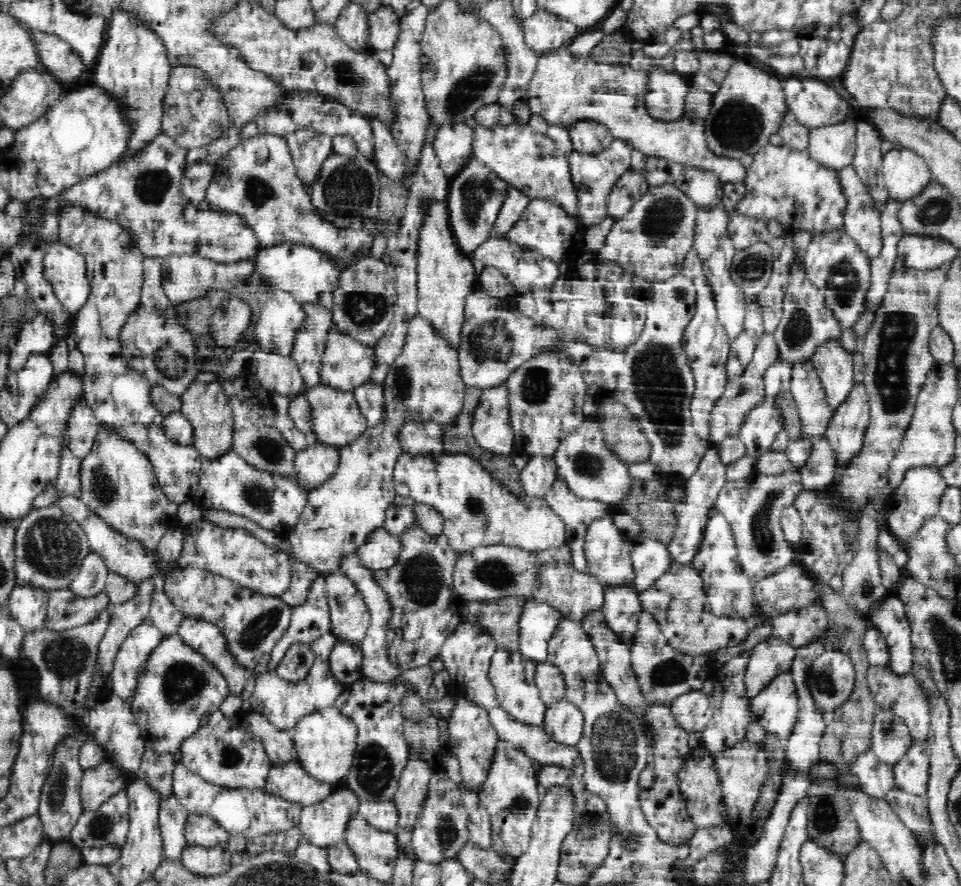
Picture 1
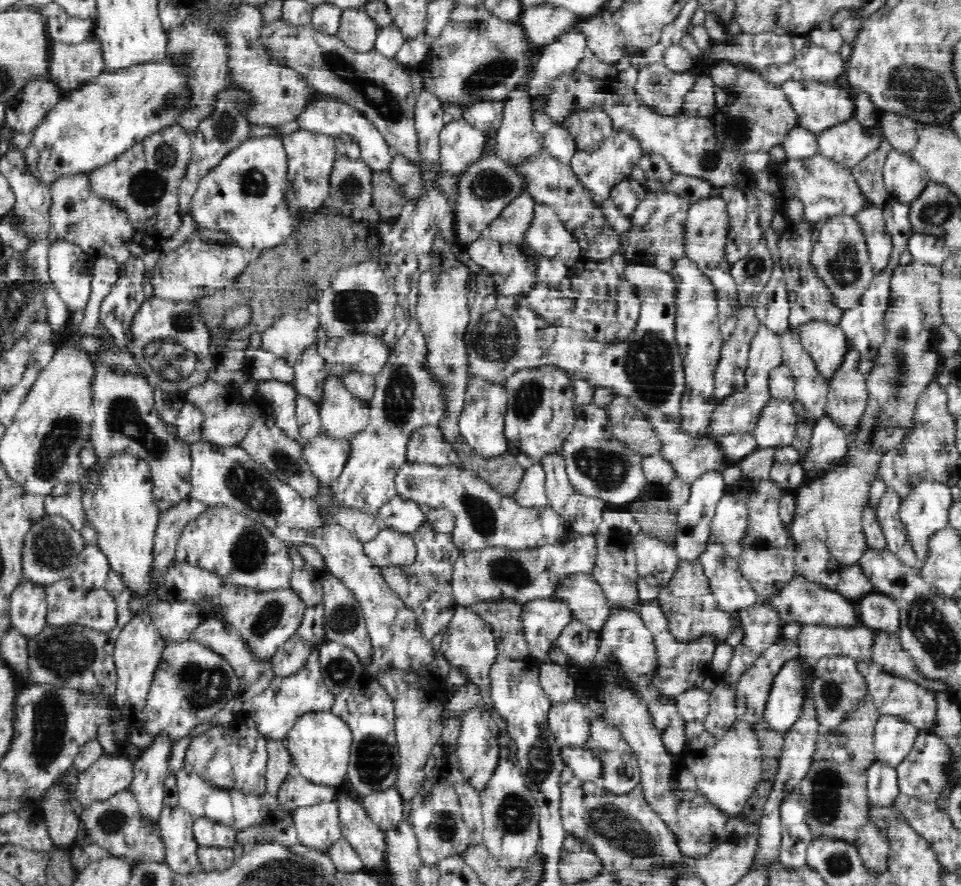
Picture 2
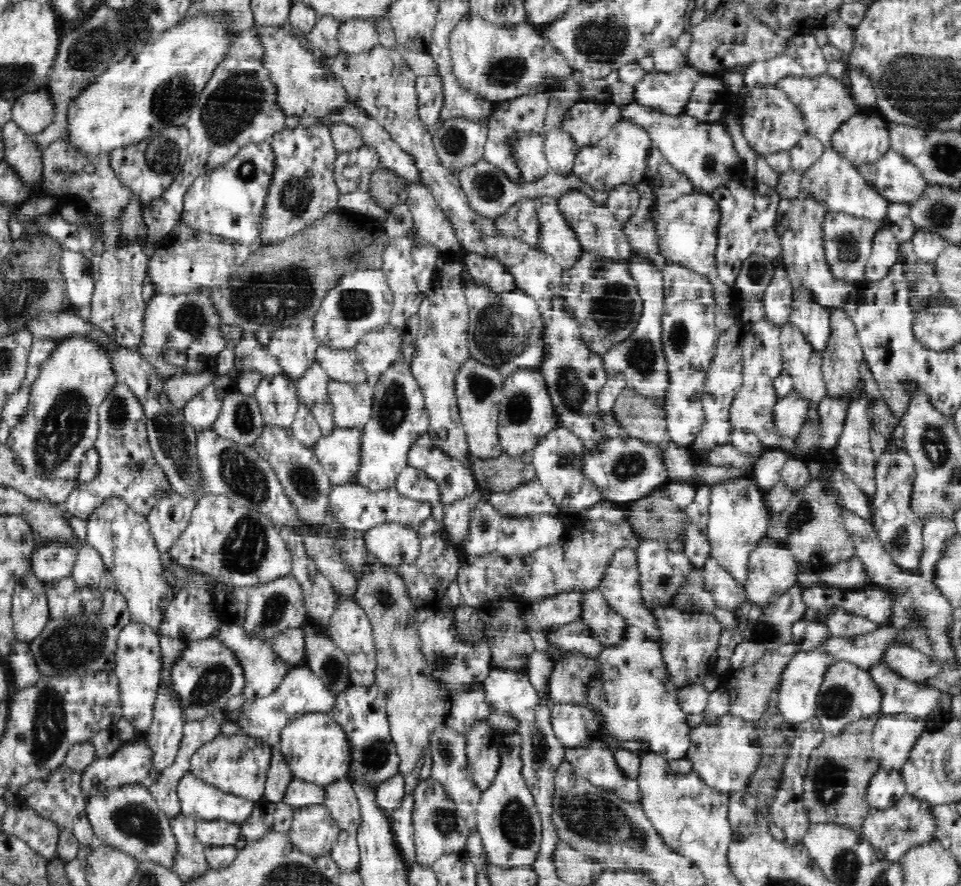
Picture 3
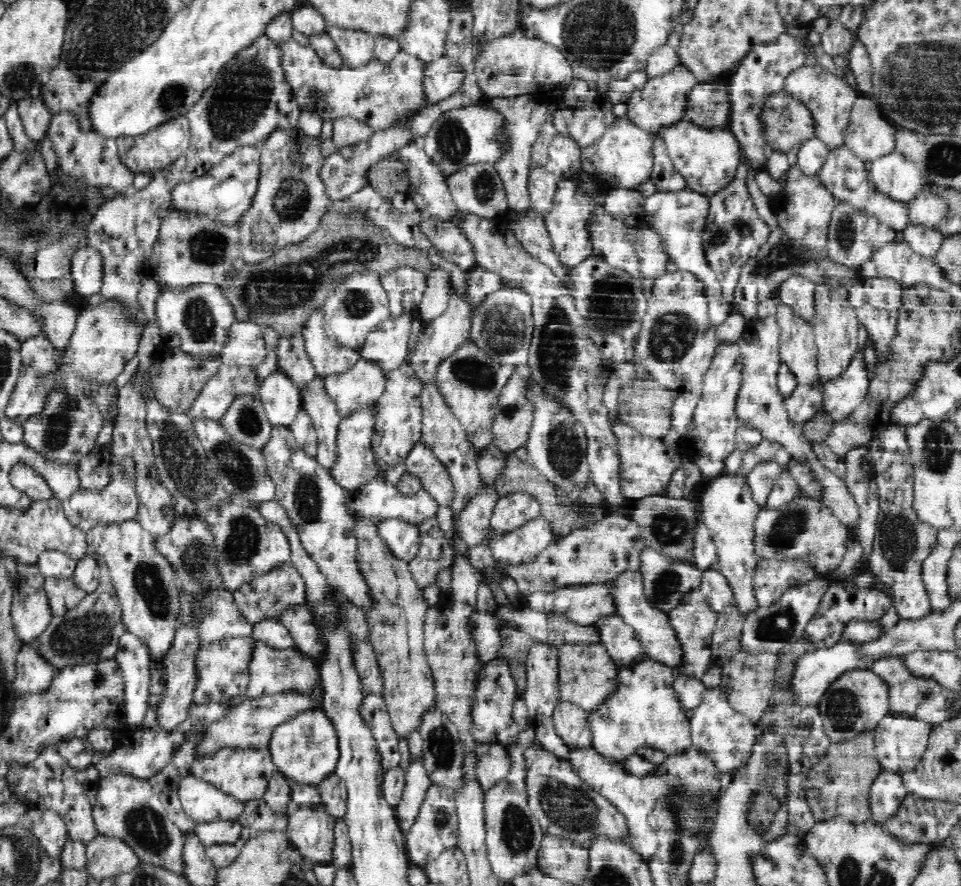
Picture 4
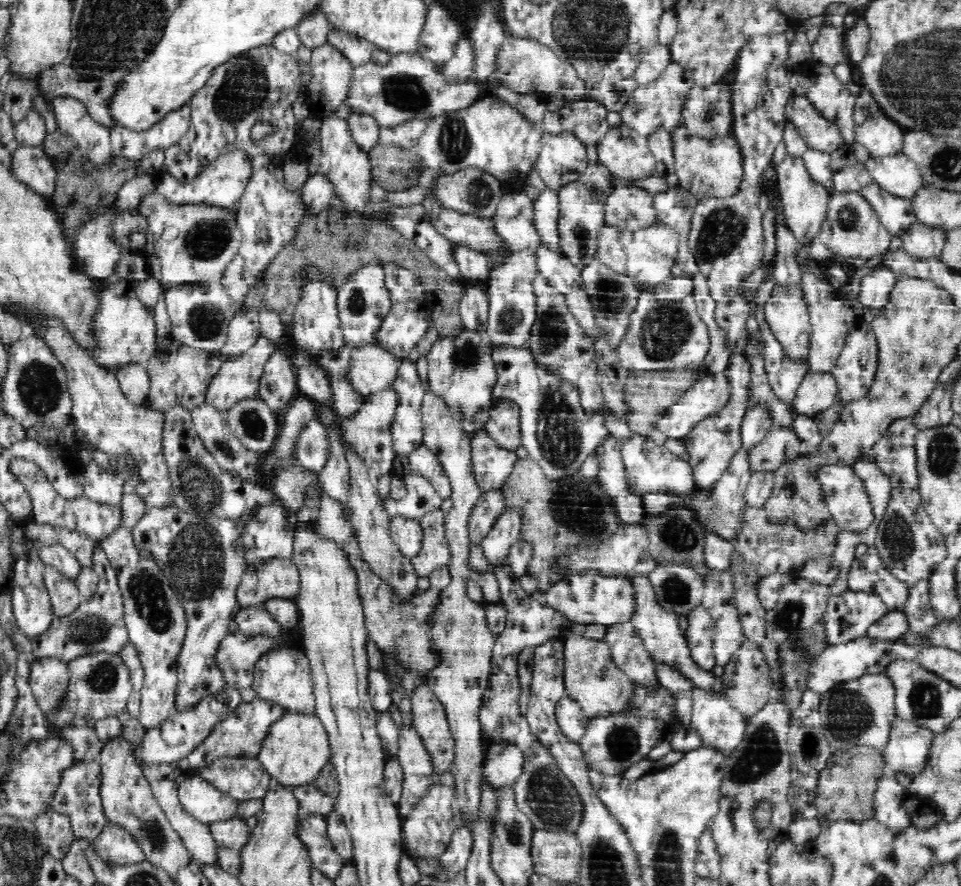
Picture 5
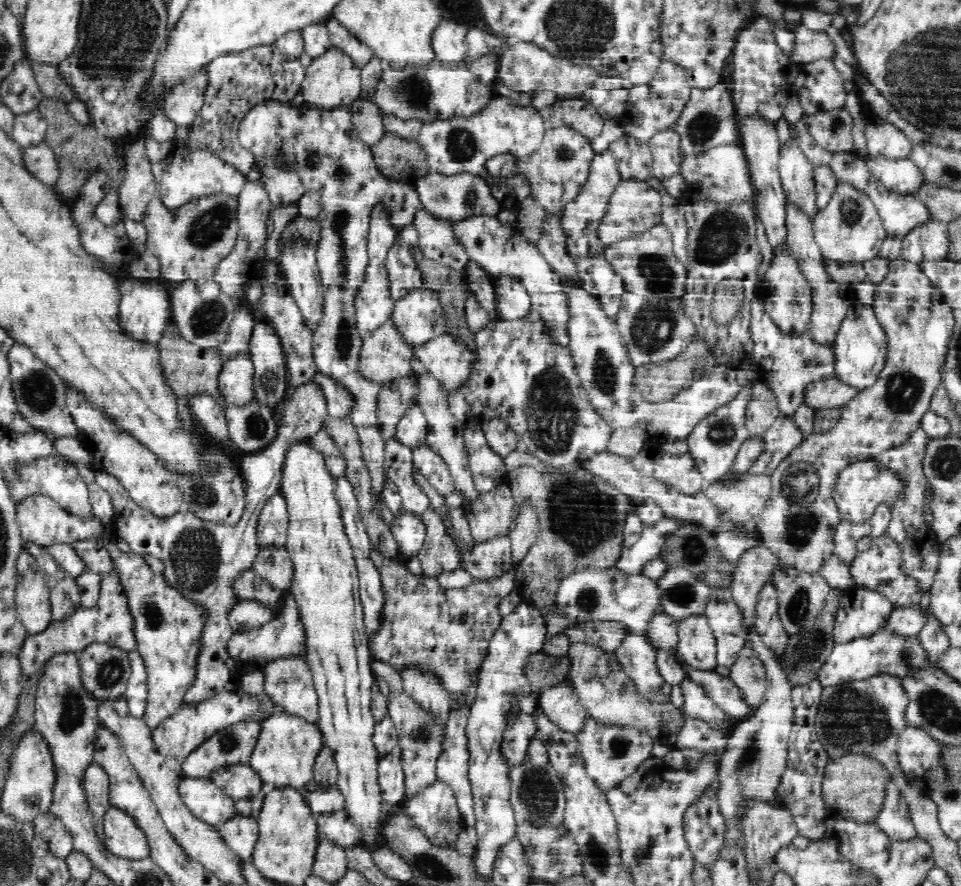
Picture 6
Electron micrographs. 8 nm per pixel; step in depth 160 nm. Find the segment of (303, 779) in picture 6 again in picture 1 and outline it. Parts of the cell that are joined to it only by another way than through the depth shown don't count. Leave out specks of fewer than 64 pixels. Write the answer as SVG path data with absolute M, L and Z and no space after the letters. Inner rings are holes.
M335 703L303 716L295 723L292 735L294 755L308 774L333 787L346 778L355 761L358 727L351 718L338 710Z

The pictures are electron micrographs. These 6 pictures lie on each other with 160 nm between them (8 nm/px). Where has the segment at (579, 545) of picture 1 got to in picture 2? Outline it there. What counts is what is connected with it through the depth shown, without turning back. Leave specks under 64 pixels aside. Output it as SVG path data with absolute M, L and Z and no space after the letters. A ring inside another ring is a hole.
M561 453L548 454L541 459L540 463L546 471L545 487L549 500L548 506L564 517L568 531L576 533L576 535L594 535L597 533L597 528L602 522L602 514L609 508L609 504L598 498L584 496L572 486Z

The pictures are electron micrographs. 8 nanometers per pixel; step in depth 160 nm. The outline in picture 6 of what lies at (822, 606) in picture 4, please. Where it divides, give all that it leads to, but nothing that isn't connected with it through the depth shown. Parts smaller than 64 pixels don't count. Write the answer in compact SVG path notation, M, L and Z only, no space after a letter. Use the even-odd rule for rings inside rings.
M858 588L846 590L835 616L834 642L844 644L872 636L882 629L893 610L892 604L878 592Z

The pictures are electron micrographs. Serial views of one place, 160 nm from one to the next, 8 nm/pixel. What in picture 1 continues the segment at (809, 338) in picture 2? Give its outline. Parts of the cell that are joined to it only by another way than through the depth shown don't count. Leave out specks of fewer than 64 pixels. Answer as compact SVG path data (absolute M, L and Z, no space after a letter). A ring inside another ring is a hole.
M830 340L818 348L812 363L821 378L827 403L834 413L854 390L852 354L846 352L837 340Z

